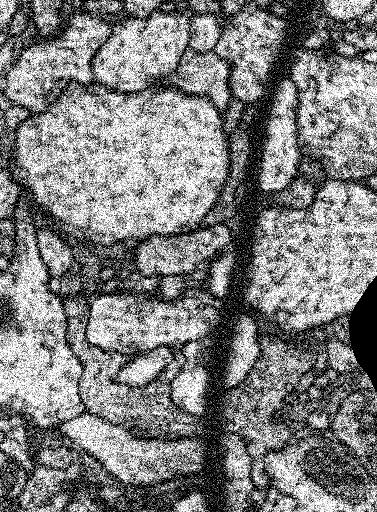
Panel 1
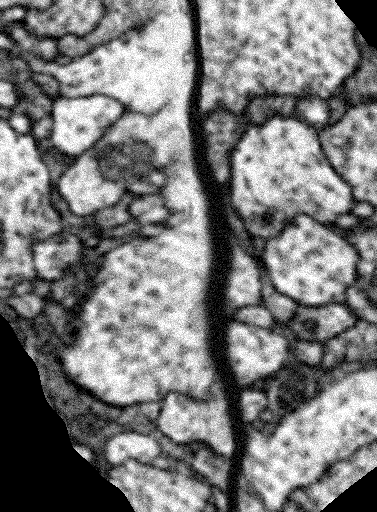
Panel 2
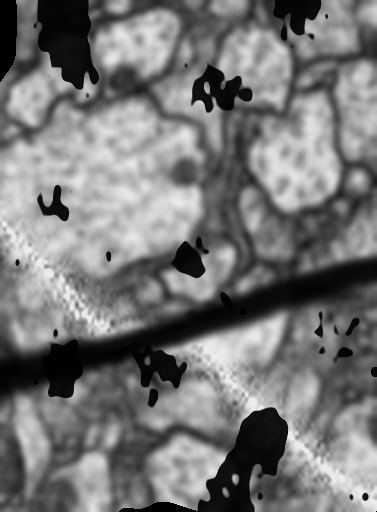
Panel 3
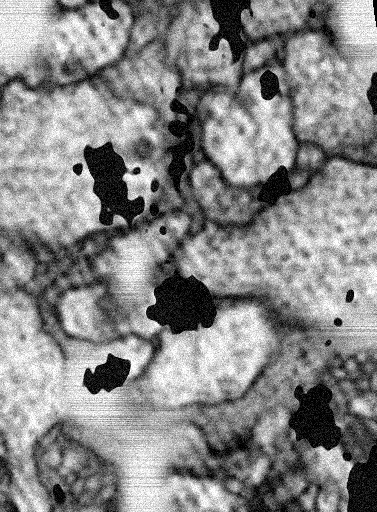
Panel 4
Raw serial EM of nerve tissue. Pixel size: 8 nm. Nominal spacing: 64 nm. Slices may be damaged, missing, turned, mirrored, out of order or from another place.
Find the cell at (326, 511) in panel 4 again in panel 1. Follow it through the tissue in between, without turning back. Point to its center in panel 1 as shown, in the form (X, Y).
(285, 506)

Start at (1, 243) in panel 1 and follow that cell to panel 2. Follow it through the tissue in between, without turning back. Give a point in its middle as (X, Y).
(30, 305)

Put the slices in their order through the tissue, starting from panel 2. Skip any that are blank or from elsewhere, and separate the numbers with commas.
2, 3, 4, 1

